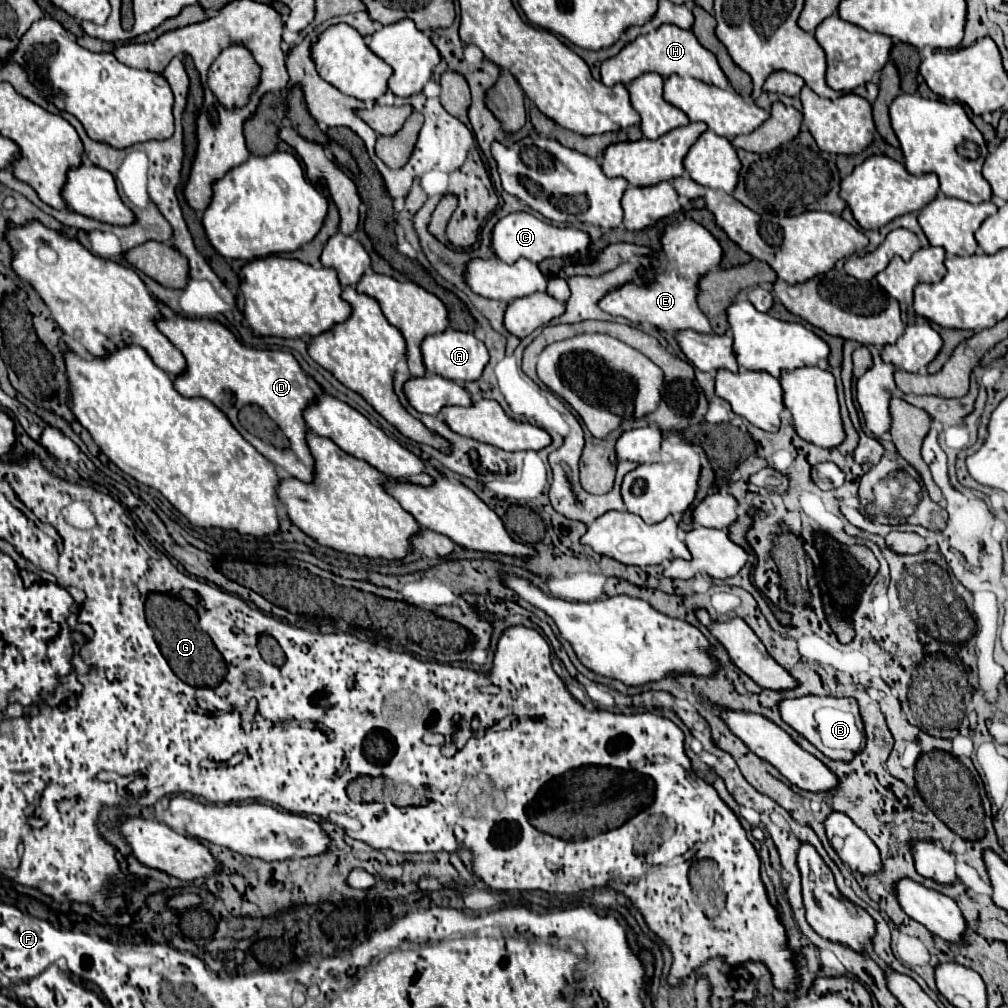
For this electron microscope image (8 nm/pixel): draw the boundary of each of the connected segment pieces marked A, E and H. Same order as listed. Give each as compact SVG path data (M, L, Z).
M448 328L446 332L440 334L432 334L422 342L422 356L424 356L424 364L426 370L430 374L438 374L442 378L448 378L452 382L468 382L468 380L478 380L486 368L486 364L490 362L490 354L488 348L484 346L484 342L480 342L474 334L470 332L458 332Z
M682 218L676 224L668 224L662 236L662 252L660 252L660 266L656 266L656 280L646 282L642 276L636 282L626 284L604 296L600 300L600 308L612 316L628 318L634 324L648 322L658 330L668 334L678 334L682 330L696 330L712 334L712 324L706 314L700 310L696 298L700 292L700 278L706 276L712 268L720 268L722 262L722 248L718 240L694 220Z
M674 24L660 26L656 32L652 32L652 42L646 36L638 36L634 42L624 46L620 50L620 54L606 60L602 64L602 70L600 70L602 82L606 86L614 86L618 82L632 84L638 76L642 76L646 72L656 72L662 78L668 78L670 74L678 74L682 78L692 76L692 78L698 78L698 80L702 80L706 84L718 86L718 88L728 88L730 86L726 74L718 66L716 56L710 50L706 50L690 30L682 30L682 28L674 26Z

